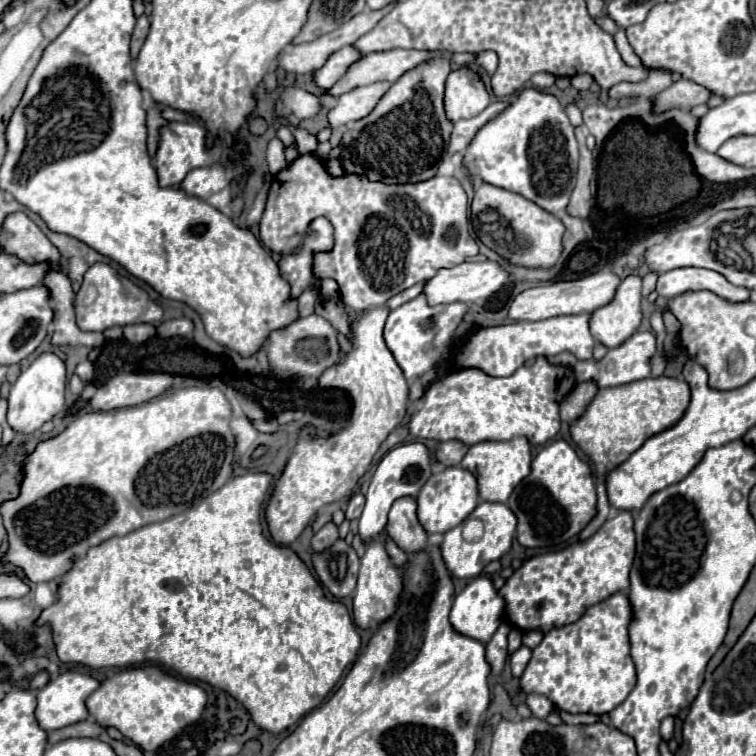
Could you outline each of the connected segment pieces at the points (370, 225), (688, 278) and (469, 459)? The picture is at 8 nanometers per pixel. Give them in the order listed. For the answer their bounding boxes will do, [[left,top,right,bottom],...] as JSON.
[[260,153,478,311],[656,267,750,301],[460,437,530,503]]

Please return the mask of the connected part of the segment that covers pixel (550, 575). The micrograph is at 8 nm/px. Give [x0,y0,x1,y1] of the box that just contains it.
[498,511,636,633]

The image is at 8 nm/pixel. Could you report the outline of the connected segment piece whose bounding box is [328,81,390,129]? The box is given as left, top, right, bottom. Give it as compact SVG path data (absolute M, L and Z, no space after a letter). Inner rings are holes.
M378 81L364 87L358 87L346 95L338 97L338 103L334 109L328 111L328 123L332 129L338 129L342 125L348 125L350 121L358 121L372 113L376 103L382 99L382 95L390 89L390 83Z

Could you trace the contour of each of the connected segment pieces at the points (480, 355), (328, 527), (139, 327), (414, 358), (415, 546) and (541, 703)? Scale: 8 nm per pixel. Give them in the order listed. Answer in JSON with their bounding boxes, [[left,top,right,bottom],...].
[[456,315,594,377],[312,523,338,553],[122,323,156,343],[384,295,468,379],[386,497,428,555],[526,695,554,719]]

